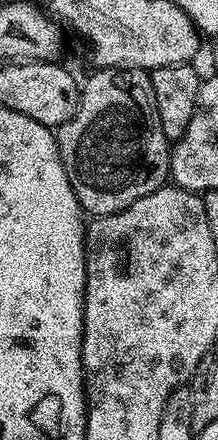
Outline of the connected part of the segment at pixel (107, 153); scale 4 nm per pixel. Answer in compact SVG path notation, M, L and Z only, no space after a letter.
M101 68L93 73L88 81L83 81L80 105L74 118L55 129L54 135L68 181L81 209L98 217L126 210L126 206L138 202L138 198L146 198L146 194L154 194L154 190L169 183L170 142L166 134L162 134L162 118L158 118L152 77L145 69Z

